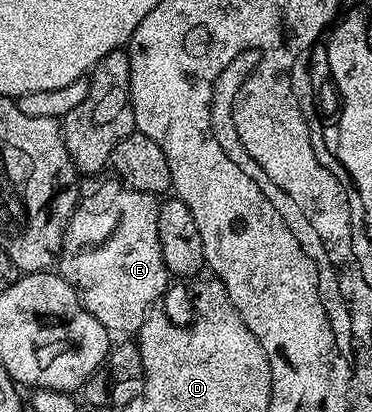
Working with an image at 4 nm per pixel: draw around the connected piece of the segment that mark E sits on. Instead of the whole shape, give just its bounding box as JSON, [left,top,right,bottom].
[56,184,168,335]

